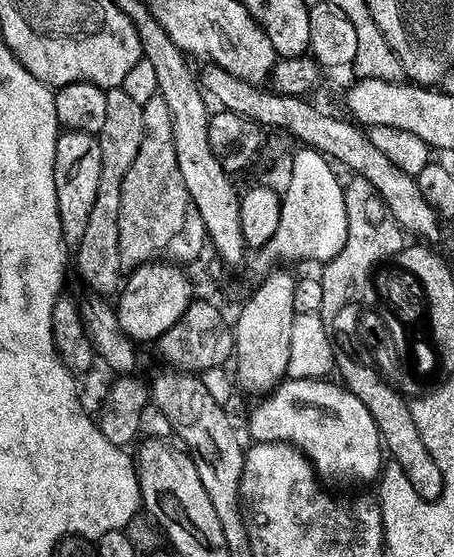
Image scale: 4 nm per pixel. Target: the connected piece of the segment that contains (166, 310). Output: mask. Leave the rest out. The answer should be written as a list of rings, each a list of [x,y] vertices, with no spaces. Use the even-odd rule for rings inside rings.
[[[148,263],[134,270],[120,290],[121,302],[116,302],[115,305],[121,330],[133,343],[137,341],[157,343],[167,331],[171,331],[183,319],[189,305],[195,300],[184,268],[171,263],[157,264]]]

